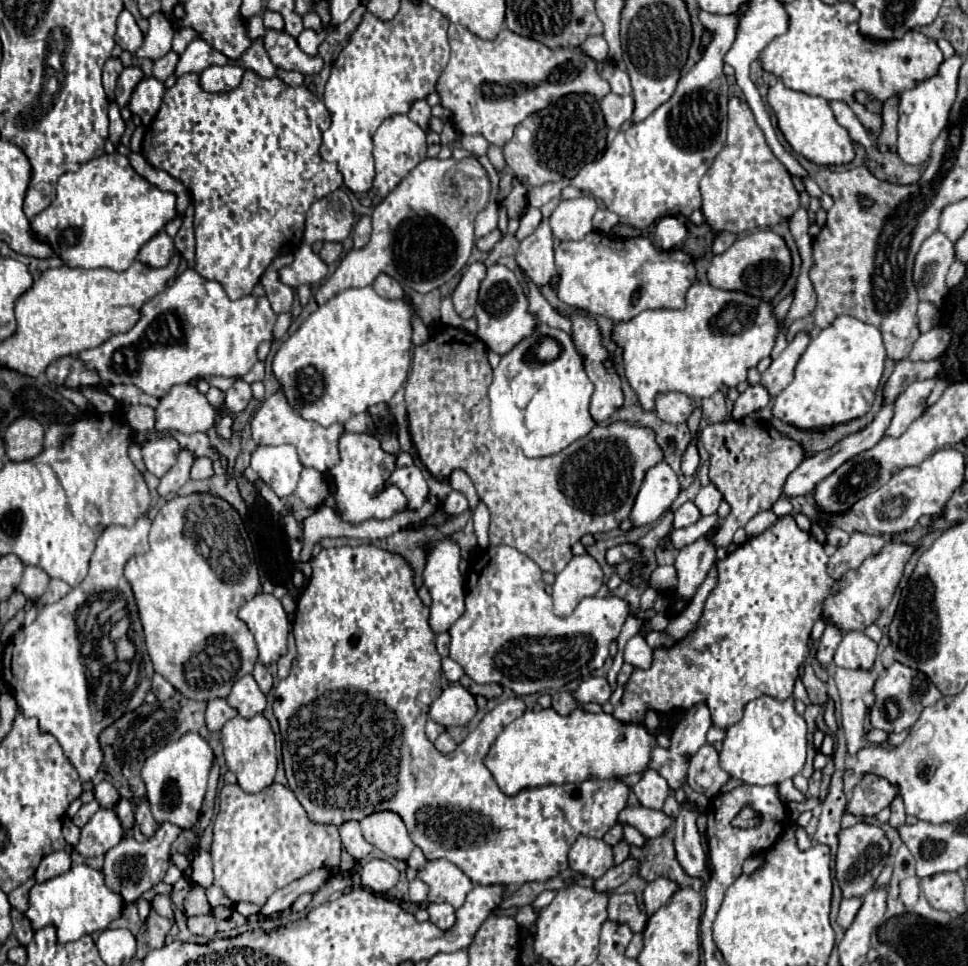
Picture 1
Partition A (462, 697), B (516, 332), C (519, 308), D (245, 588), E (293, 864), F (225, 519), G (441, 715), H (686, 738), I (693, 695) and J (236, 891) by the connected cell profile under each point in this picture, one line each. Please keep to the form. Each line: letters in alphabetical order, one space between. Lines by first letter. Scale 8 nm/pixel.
A G
B C
D F
E J
H
I

